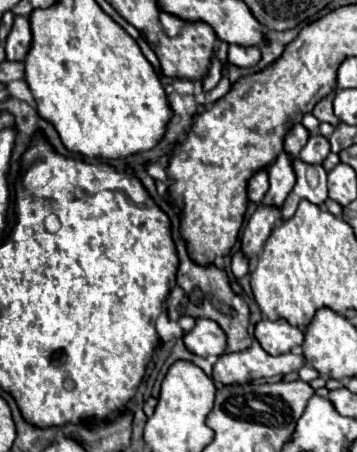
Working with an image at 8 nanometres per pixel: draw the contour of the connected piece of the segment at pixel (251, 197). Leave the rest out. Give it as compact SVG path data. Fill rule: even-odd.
M258 171L248 181L248 201L260 203L266 191L268 191L268 175L266 175L266 171Z

